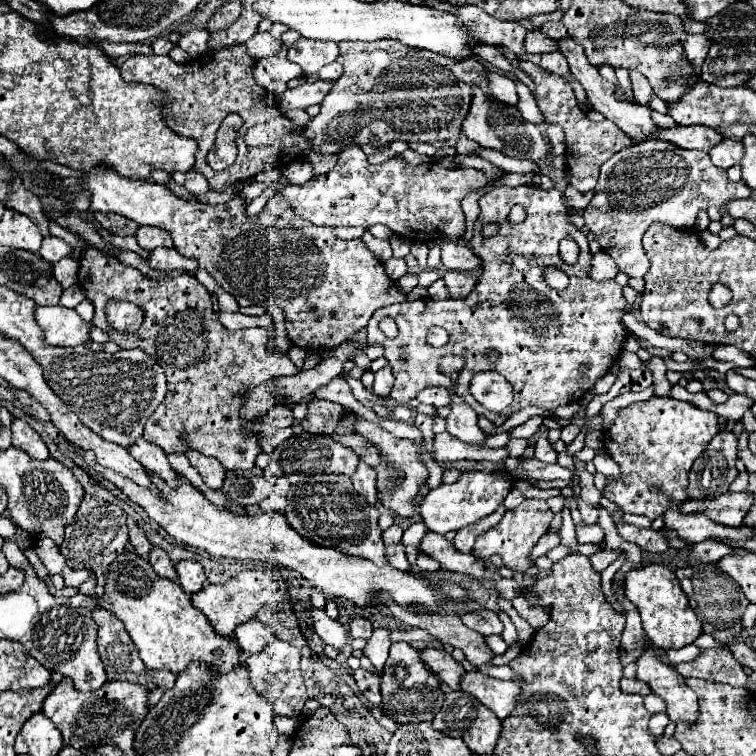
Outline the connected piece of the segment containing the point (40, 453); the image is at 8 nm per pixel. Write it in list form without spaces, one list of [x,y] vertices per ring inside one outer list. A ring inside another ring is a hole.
[[[13,420],[13,444],[23,448],[31,458],[35,460],[45,460],[49,458],[49,450],[41,436],[25,422],[25,420]]]

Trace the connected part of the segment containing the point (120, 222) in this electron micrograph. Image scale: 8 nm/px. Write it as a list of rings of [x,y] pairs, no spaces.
[[[97,212],[95,214],[95,220],[105,228],[109,230],[111,234],[119,234],[119,236],[131,236],[137,232],[137,224],[119,216],[119,214],[103,214],[103,212]]]

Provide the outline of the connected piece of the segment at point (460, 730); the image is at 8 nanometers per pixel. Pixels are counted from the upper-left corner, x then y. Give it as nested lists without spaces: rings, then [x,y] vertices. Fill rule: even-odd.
[[[465,692],[447,694],[445,704],[447,706],[437,712],[437,716],[433,720],[433,728],[437,732],[443,732],[445,736],[463,738],[467,748],[475,754],[491,754],[499,740],[499,734],[501,734],[501,720],[495,718],[495,714],[489,708],[479,704],[479,700],[475,700],[471,694],[465,694]],[[449,696],[451,696],[451,700],[449,700]]]

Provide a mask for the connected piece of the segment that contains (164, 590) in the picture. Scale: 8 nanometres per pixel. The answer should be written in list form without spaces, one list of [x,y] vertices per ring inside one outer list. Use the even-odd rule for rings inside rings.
[[[123,552],[123,556],[111,564],[111,574],[107,576],[105,594],[99,598],[99,606],[113,612],[125,624],[141,660],[151,670],[179,674],[185,672],[191,662],[203,662],[209,670],[213,668],[215,672],[225,674],[241,664],[241,646],[237,640],[219,638],[207,616],[191,606],[191,598],[187,598],[181,586],[157,576],[151,564],[135,552]]]

